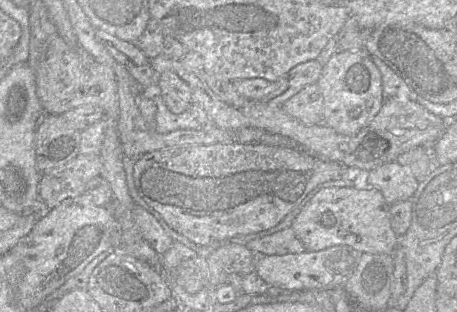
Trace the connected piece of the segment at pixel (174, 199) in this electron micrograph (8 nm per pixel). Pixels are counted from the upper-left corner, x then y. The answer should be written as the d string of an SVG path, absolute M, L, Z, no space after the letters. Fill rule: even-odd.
M214 143L208 145L183 144L171 148L164 148L147 152L137 159L126 159L123 156L124 169L130 196L135 205L139 205L154 215L159 223L163 220L180 234L194 242L198 246L216 246L225 244L235 236L243 237L247 234L260 232L276 226L283 218L290 213L307 194L321 183L331 180L343 179L343 173L348 170L345 166L337 162L319 159L299 148L279 147L266 145L264 143Z

